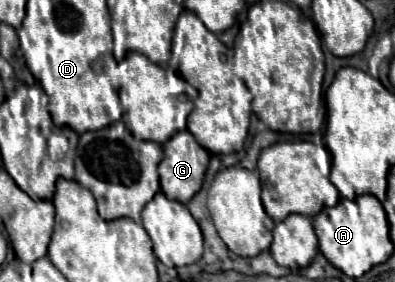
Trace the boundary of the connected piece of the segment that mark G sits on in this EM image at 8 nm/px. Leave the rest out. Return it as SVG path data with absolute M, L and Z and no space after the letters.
M181 130L181 134L175 134L173 138L169 138L169 142L163 144L163 152L165 156L159 164L161 190L169 200L187 204L201 190L203 176L209 164L209 152L201 144L197 144L197 140L193 138L193 134L189 134L189 130Z

